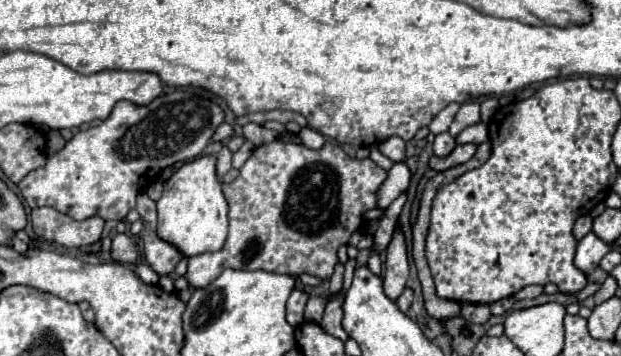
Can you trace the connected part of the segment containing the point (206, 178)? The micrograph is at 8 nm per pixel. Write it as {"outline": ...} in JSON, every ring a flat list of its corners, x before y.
{"outline":[[199,156,185,162,165,184,165,192,157,202,161,240,173,244,187,258,221,250,227,238,227,202,221,194,221,182,215,176,215,156]]}

